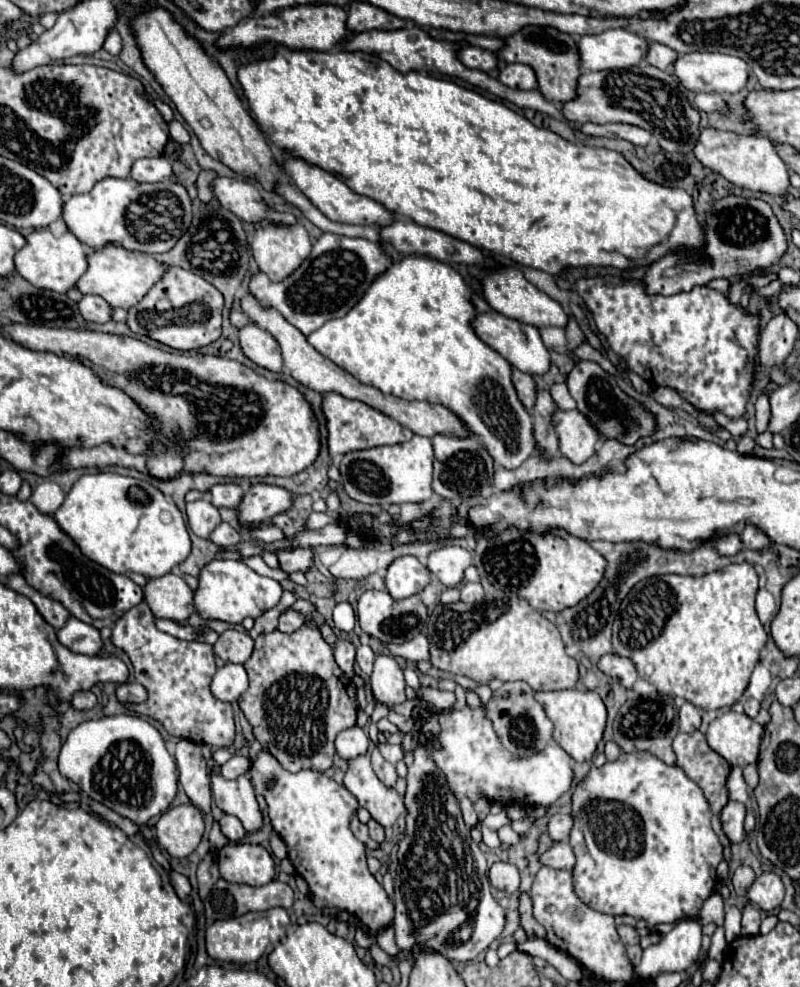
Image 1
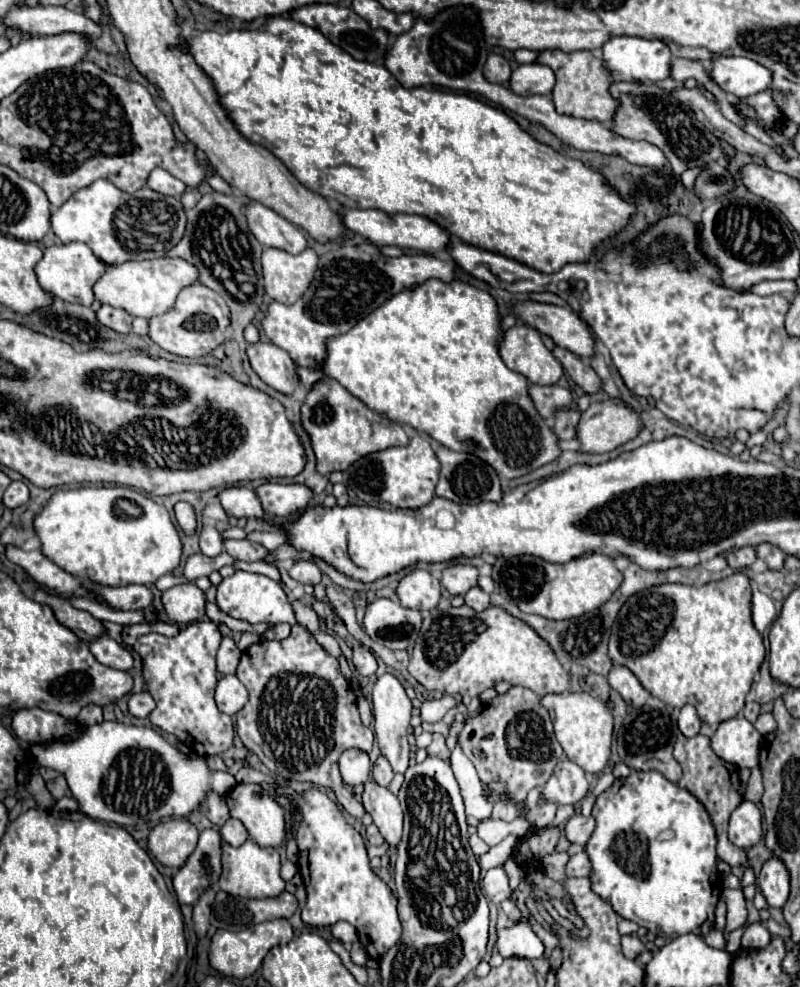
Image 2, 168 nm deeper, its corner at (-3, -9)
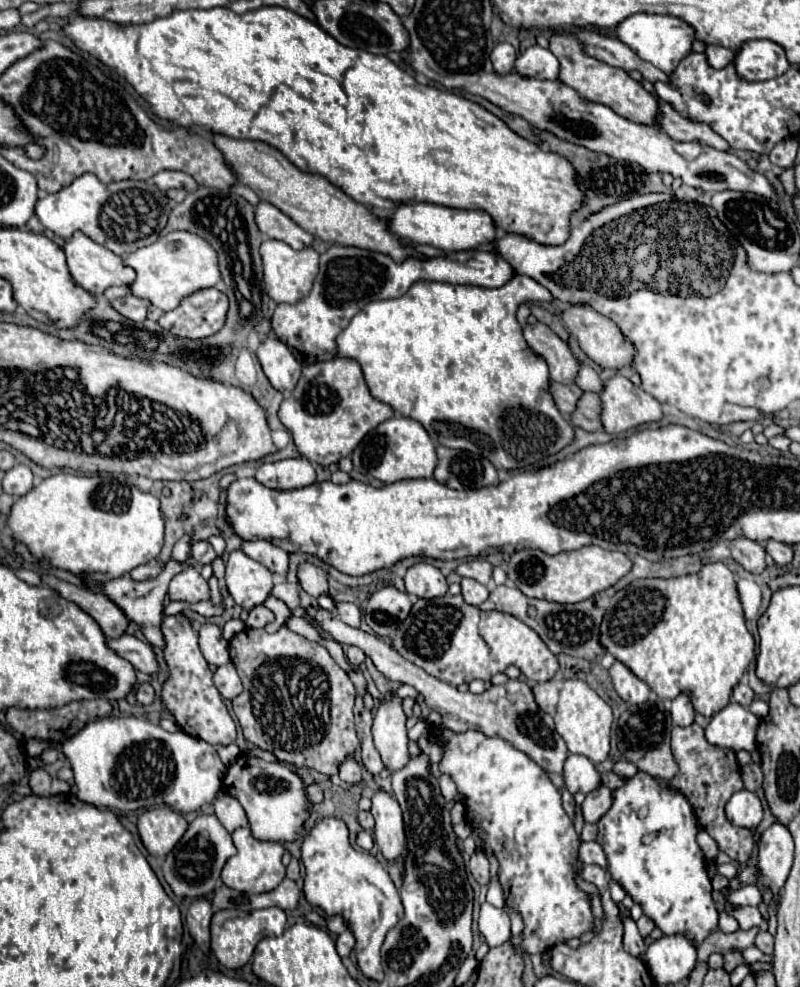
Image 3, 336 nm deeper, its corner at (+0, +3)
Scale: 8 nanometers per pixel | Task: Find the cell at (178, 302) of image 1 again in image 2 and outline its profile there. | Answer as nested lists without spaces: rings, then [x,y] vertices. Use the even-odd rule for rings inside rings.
[[[190,284],[180,290],[176,304],[172,306],[170,312],[148,320],[148,336],[160,348],[176,356],[202,358],[224,342],[228,326],[230,326],[230,310],[222,300],[222,296],[202,284]]]

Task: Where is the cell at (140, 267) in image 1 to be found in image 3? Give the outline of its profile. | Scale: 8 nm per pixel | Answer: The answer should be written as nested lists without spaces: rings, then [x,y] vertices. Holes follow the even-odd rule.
[[[185,230],[167,232],[157,242],[127,254],[125,264],[133,266],[133,270],[137,272],[137,278],[131,286],[133,294],[149,300],[153,306],[165,312],[177,308],[179,302],[191,296],[193,292],[221,284],[221,272],[219,272],[219,260],[215,248],[199,234]]]

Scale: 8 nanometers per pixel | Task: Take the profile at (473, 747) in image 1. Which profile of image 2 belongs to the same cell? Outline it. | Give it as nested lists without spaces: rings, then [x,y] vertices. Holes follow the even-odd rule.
[[[564,758],[556,764],[550,780],[544,784],[540,798],[554,804],[578,804],[586,796],[586,792],[588,780],[584,770]]]

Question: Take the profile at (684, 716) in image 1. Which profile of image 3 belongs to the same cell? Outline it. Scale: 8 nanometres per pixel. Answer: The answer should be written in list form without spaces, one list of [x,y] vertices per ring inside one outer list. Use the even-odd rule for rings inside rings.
[[[679,694],[679,696],[673,700],[671,718],[673,718],[673,724],[677,724],[677,726],[689,726],[689,724],[693,724],[695,708],[693,708],[691,700],[689,700],[685,694]]]

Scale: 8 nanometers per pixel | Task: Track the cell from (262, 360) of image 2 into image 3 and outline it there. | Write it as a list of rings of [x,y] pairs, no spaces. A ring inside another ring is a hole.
[[[267,338],[257,350],[257,358],[275,390],[289,394],[295,388],[301,376],[301,364],[283,342],[277,338]]]

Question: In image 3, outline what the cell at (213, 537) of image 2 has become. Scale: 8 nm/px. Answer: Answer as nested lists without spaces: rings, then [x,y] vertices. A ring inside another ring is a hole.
[[[197,542],[197,544],[193,544],[193,548],[191,548],[191,554],[193,554],[193,560],[197,562],[197,564],[211,564],[215,558],[217,558],[217,554],[215,554],[215,550],[207,544],[207,542]]]

